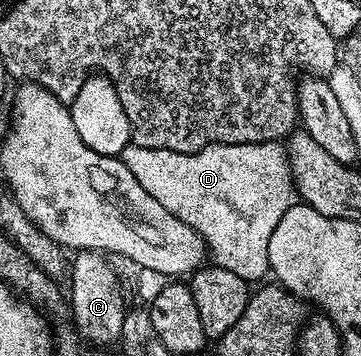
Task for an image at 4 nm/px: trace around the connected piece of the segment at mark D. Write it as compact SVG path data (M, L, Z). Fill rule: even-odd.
M262 141L252 145L207 145L196 153L129 144L123 148L121 160L129 171L133 171L133 179L137 179L137 183L141 183L141 187L145 187L145 191L153 195L161 207L165 207L165 211L177 215L177 219L189 223L193 231L202 235L214 264L233 271L233 275L241 275L241 279L248 283L262 282L262 277L268 276L271 268L269 239L273 235L273 227L281 223L281 215L285 215L285 211L289 211L297 201L291 164L286 148L279 141Z

